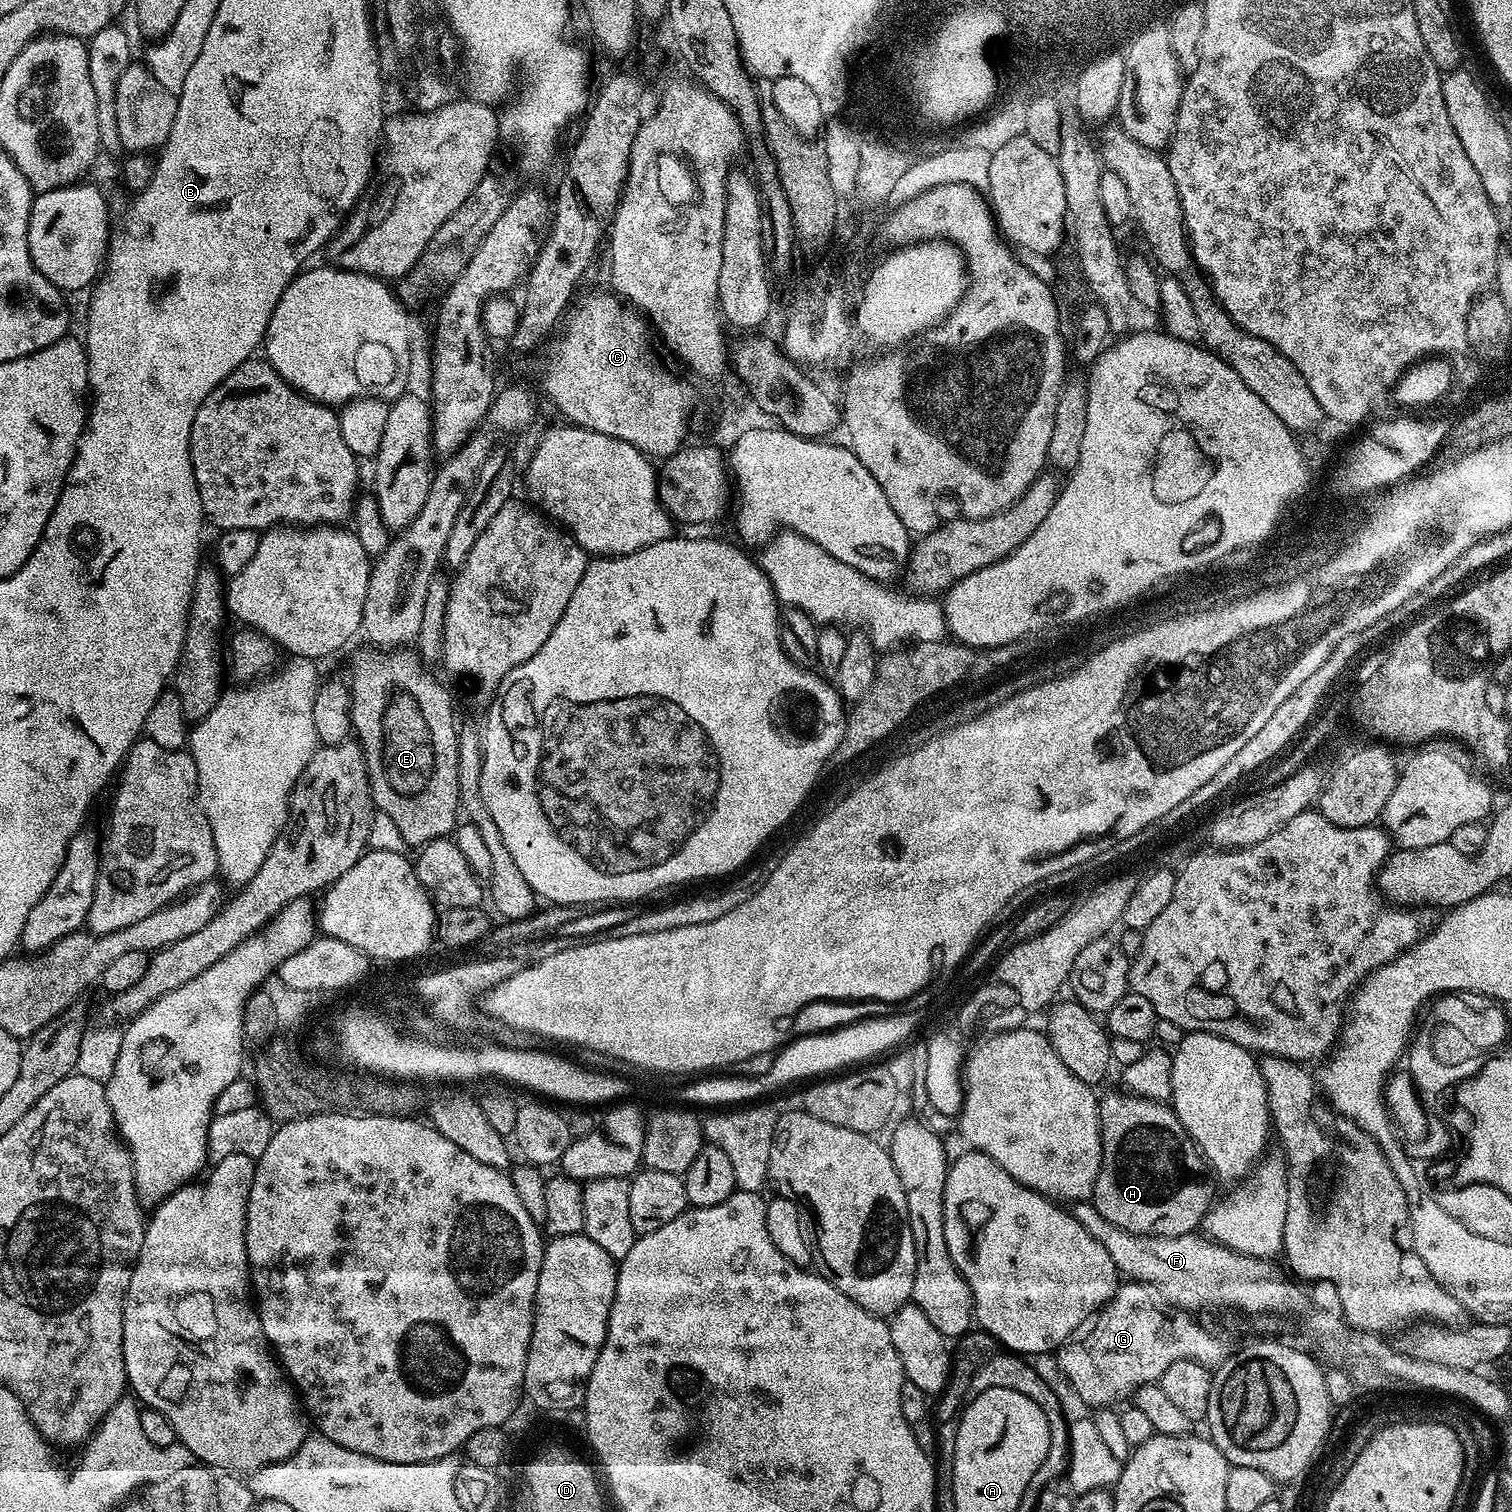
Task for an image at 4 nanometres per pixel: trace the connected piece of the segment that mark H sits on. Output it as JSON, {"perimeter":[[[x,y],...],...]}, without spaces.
{"perimeter":[[[1123,1090],[1112,1092],[1108,1097],[1099,1101],[1100,1105],[1100,1137],[1102,1138],[1102,1166],[1098,1170],[1098,1178],[1094,1182],[1094,1190],[1090,1203],[1114,1226],[1131,1234],[1131,1236],[1165,1236],[1174,1238],[1175,1236],[1187,1236],[1195,1233],[1201,1227],[1205,1214],[1211,1209],[1214,1203],[1212,1197],[1212,1184],[1209,1173],[1206,1171],[1204,1157],[1201,1156],[1196,1143],[1188,1137],[1187,1130],[1182,1126],[1182,1122],[1176,1113],[1172,1111],[1167,1103],[1158,1100],[1147,1100],[1141,1096],[1131,1095]]]}

